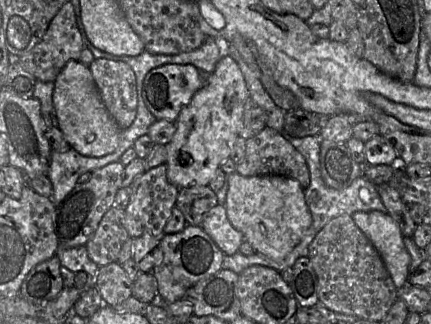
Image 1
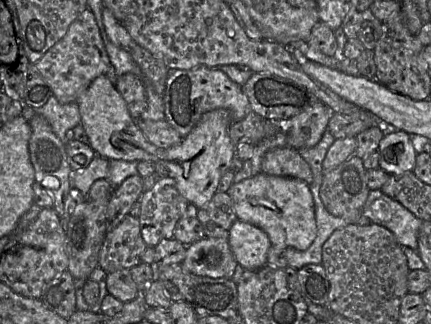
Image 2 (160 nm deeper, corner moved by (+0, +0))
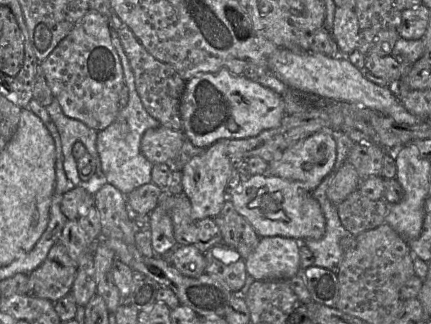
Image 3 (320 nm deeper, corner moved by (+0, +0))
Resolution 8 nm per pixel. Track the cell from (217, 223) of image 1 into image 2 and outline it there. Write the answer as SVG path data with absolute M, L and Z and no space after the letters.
M237 219L230 228L228 244L235 260L246 270L256 270L267 264L272 244L259 227Z

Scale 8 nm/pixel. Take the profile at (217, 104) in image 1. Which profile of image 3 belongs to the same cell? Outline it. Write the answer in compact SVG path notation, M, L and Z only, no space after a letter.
M215 142L205 148L200 155L193 157L181 169L183 193L189 198L192 206L192 217L195 219L213 218L217 216L225 201L226 186L233 167L231 160L224 152L222 142Z

